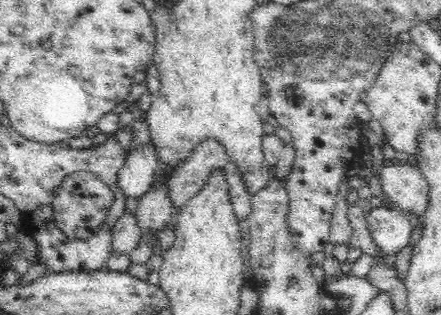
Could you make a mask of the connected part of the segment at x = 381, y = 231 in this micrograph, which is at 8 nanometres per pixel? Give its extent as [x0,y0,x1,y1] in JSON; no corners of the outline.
[367,205,413,256]

